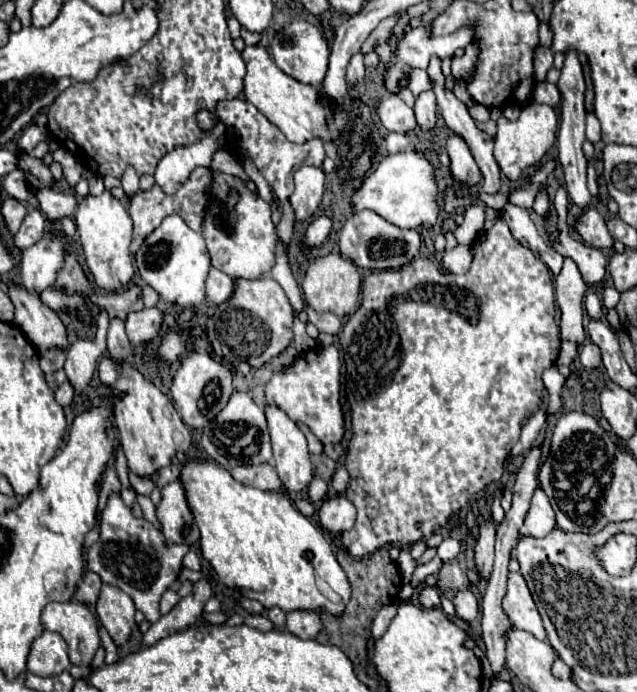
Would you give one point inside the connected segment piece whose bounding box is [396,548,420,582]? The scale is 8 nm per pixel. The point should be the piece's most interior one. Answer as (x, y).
(406, 564)

